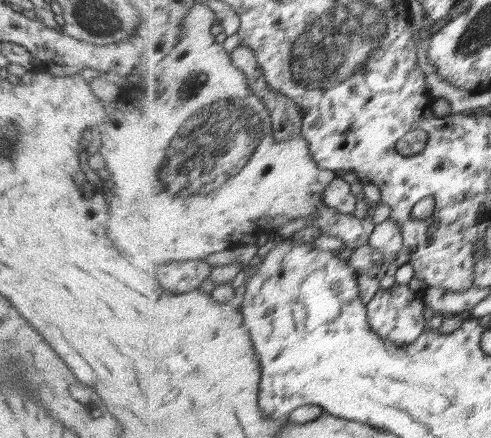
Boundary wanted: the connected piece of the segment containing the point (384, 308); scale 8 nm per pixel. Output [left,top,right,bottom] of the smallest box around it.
[369,284,428,345]

